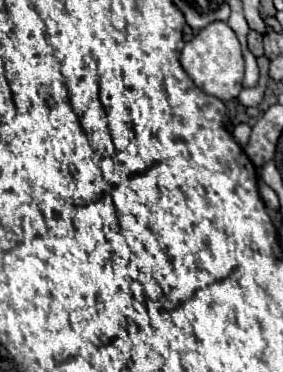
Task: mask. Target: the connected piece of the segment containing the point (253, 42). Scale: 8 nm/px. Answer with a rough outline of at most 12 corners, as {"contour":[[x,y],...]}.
{"contour":[[248,32],[248,48],[256,58],[264,54],[262,34]]}

